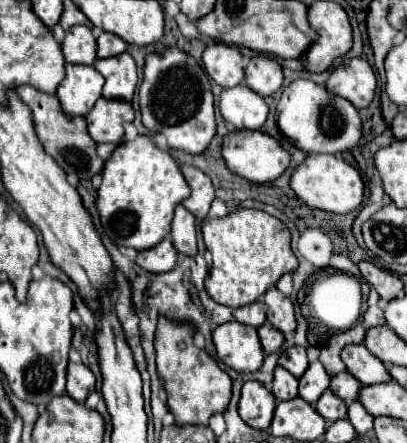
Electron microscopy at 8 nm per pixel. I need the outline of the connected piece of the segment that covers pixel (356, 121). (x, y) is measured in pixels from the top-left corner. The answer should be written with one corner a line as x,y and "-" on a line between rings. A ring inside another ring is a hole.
297,79
287,85
281,93
277,105
277,125
293,139
293,143
309,153
335,153
349,151
361,139
361,119
353,105
347,99
329,93
323,85
317,85
309,79

